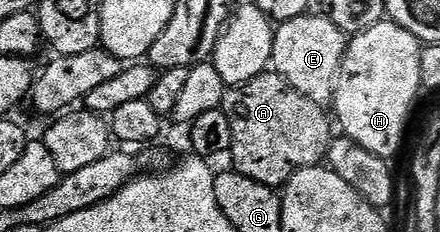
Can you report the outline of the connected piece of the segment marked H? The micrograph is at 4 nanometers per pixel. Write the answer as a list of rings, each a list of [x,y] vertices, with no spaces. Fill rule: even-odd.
[[[390,19],[355,34],[347,42],[330,102],[331,108],[336,108],[334,121],[343,136],[354,139],[358,147],[366,147],[366,151],[374,155],[395,158],[408,129],[412,104],[422,93],[421,48],[422,43],[417,37]]]

